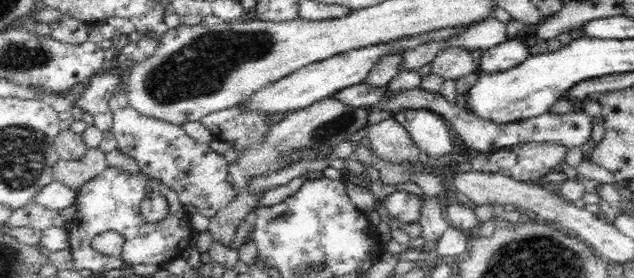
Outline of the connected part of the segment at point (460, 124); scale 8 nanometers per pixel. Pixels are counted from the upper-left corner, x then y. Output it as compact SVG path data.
M362 82L344 88L344 90L340 90L340 92L336 92L335 95L329 97L342 100L354 108L360 108L360 106L372 107L374 110L387 110L388 112L392 112L392 114L396 111L412 109L432 111L443 117L449 124L450 129L455 130L469 148L478 150L480 154L489 154L513 145L530 142L556 143L568 149L583 146L592 137L592 129L595 123L595 118L588 116L586 113L566 112L566 114L554 114L553 112L546 112L540 116L522 120L520 123L494 124L476 117L476 115L464 109L464 107L450 104L440 93L426 93L420 87L412 88L412 90L398 90L398 92L387 94L383 86L376 88Z

